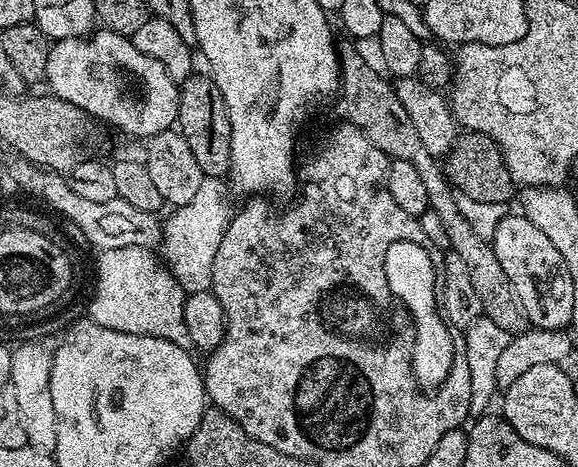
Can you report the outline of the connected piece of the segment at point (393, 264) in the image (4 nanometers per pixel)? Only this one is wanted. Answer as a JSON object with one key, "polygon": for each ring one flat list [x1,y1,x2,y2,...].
{"polygon":[[397,240,389,245,384,259,385,278,395,300,409,313,414,323,413,375,419,388,432,391,442,385,456,356,453,332,438,310,438,271,425,246]]}

